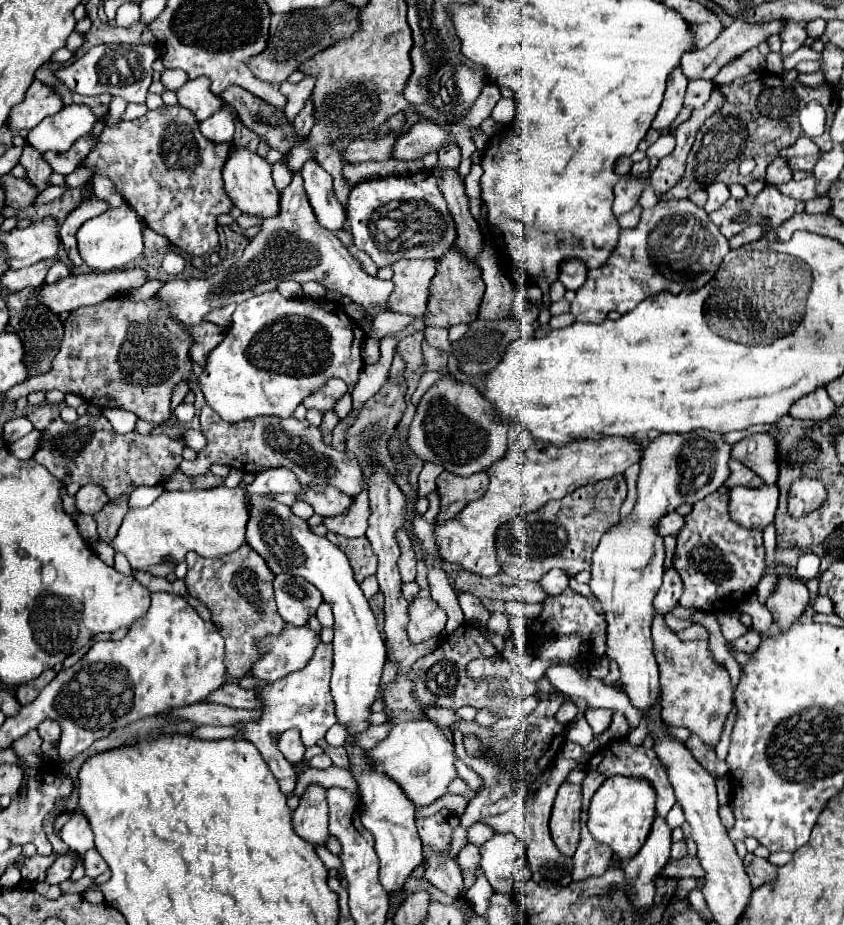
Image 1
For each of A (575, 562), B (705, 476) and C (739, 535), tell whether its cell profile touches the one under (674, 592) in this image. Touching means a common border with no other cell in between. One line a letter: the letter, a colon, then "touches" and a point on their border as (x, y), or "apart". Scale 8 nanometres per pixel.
A: apart
B: touches (657, 592)
C: touches (681, 582)

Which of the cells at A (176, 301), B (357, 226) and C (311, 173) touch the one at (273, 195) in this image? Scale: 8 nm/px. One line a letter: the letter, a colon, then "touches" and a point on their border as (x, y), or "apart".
A: touches (279, 208)
B: apart
C: apart

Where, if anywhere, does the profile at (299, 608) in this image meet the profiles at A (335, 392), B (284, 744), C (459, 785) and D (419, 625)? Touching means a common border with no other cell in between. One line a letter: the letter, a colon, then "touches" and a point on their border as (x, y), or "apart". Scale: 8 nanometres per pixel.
A: apart
B: apart
C: apart
D: apart

